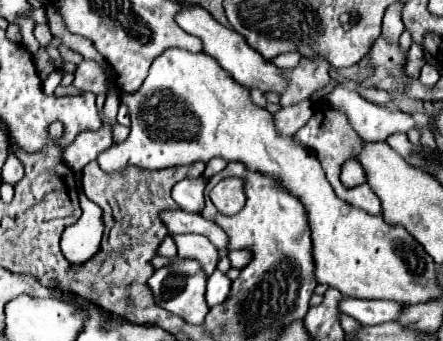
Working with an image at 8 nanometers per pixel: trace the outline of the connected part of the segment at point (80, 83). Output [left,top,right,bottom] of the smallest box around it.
[74,60,110,96]

